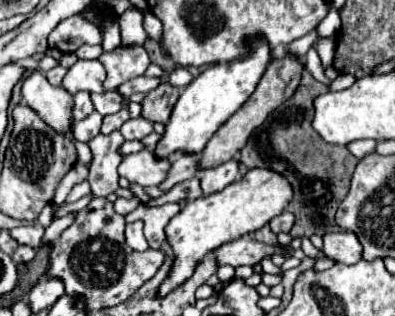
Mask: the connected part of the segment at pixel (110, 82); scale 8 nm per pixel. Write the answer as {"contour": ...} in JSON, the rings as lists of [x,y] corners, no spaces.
{"contour":[[[119,45],[113,51],[105,51],[99,61],[107,69],[107,79],[105,79],[105,89],[115,91],[117,85],[135,79],[147,71],[151,65],[151,59],[141,45]]]}

